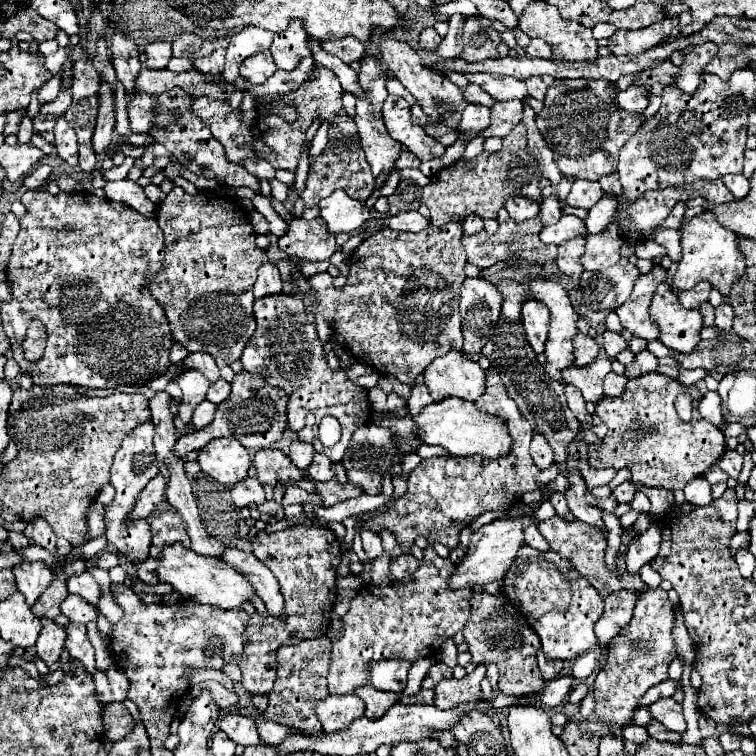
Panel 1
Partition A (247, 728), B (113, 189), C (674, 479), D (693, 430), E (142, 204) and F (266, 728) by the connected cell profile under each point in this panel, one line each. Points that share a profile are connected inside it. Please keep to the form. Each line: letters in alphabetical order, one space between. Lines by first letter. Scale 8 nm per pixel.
A
B E
C D
F

